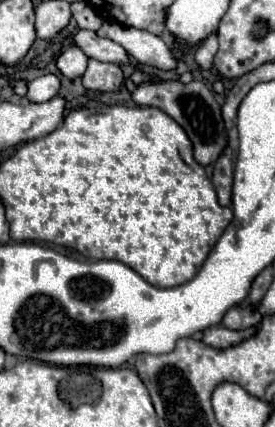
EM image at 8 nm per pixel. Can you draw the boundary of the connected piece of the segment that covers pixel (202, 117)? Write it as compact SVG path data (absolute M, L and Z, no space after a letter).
M145 80L131 92L131 98L137 106L153 106L169 114L191 138L195 148L195 160L199 164L207 166L221 156L227 144L227 130L223 126L221 108L213 96L213 90L209 90L203 82L193 80L189 84L181 84L179 80L161 80L161 82Z

